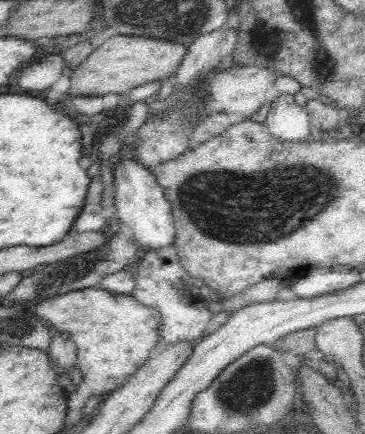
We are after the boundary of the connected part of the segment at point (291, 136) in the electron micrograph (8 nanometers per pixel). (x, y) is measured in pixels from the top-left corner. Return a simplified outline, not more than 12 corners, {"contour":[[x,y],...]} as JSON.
{"contour":[[279,93],[263,123],[273,138],[315,135],[293,94]]}

